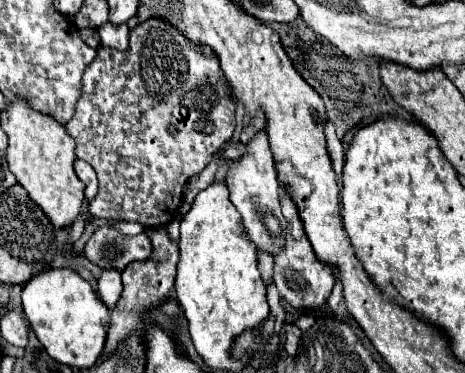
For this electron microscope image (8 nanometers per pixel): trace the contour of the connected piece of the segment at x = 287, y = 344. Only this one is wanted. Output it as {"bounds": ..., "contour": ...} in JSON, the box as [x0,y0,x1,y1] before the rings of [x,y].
{"bounds":[284,322,300,356],"contour":[[[290,322],[284,326],[284,350],[290,354],[290,356],[296,356],[296,348],[298,348],[298,342],[300,342],[300,330]]]}

